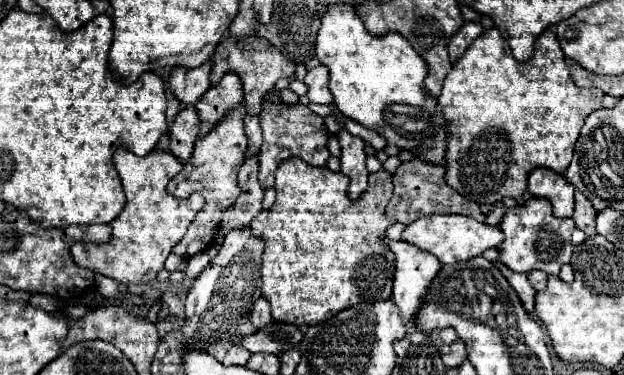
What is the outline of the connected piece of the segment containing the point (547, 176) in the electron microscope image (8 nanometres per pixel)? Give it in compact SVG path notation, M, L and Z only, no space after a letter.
M536 167L528 177L528 193L534 197L548 197L556 217L570 217L574 211L574 185L552 169Z

